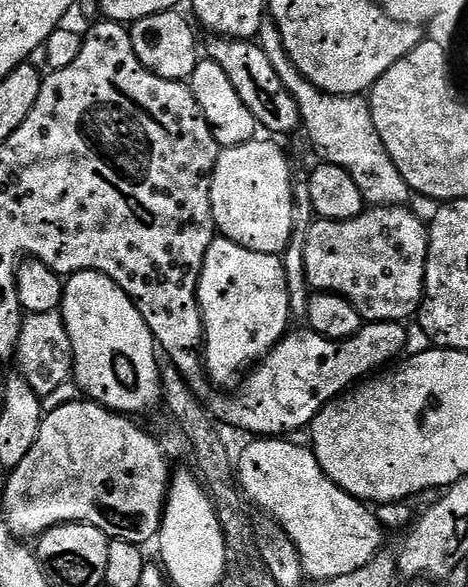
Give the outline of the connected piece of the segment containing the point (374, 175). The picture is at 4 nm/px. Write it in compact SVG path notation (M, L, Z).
M265 17L261 21L257 42L265 49L265 57L269 57L273 69L277 69L277 77L281 77L285 89L293 93L293 101L299 106L302 130L307 130L312 145L319 150L318 158L348 171L368 204L376 207L410 204L413 199L411 186L401 173L397 173L397 165L393 165L385 145L381 145L381 137L373 125L370 102L363 95L330 95L314 87L293 65L274 19Z

